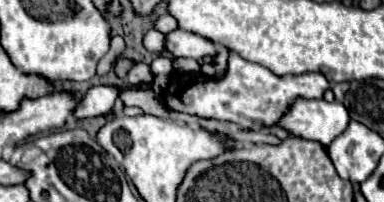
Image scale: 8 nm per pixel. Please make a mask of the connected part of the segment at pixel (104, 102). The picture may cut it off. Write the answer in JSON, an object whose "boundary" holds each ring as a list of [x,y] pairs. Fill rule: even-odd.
{"boundary":[[[107,85],[89,87],[87,93],[77,103],[77,107],[73,109],[73,117],[89,119],[89,117],[105,115],[107,111],[111,111],[115,99],[117,99],[117,89],[113,89],[113,87],[107,87]]]}

